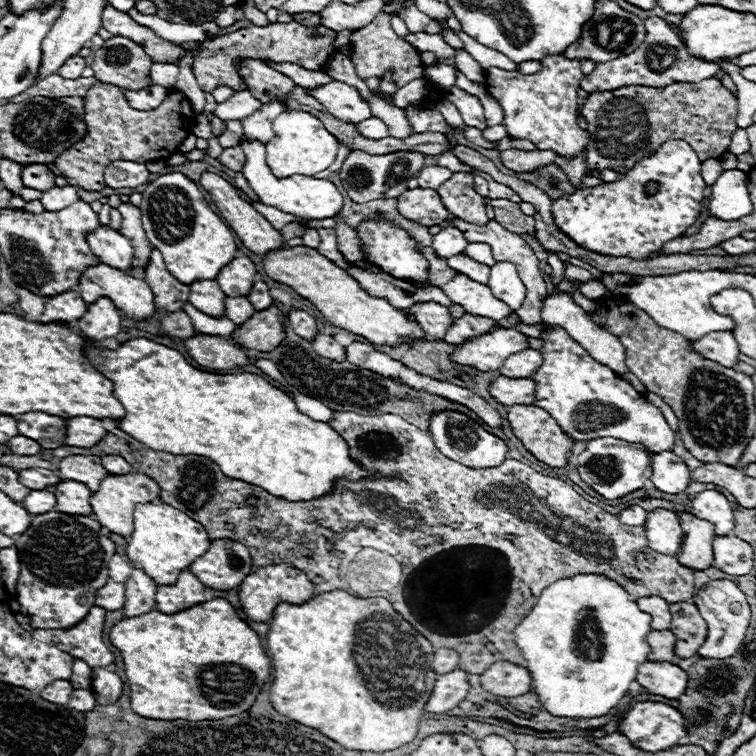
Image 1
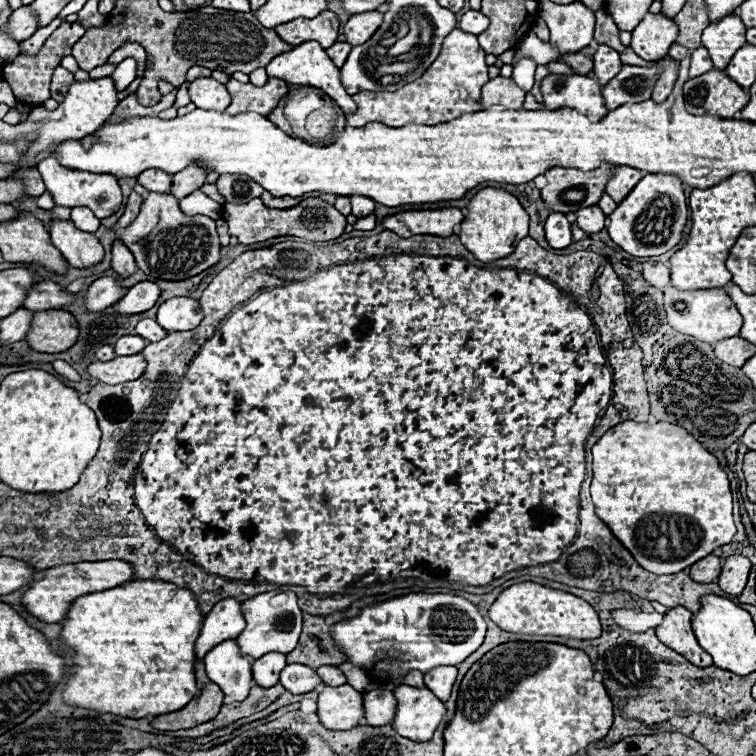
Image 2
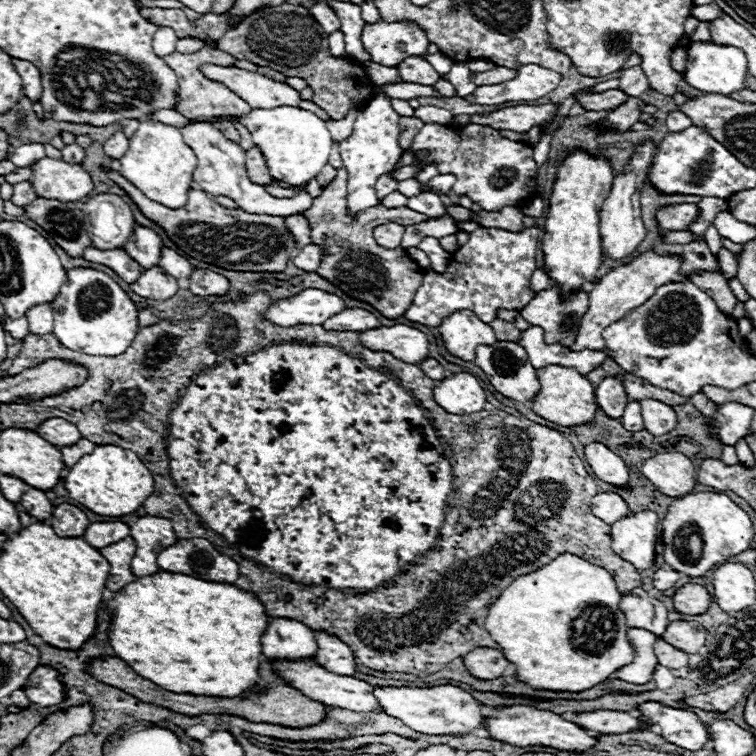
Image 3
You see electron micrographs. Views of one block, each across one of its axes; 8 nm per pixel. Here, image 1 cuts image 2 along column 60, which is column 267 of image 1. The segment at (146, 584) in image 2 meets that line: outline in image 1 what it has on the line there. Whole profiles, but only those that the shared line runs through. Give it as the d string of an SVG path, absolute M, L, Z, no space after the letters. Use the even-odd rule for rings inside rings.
M332 590L332 592L314 596L304 604L296 604L296 606L292 606L288 602L278 604L274 608L274 614L272 614L268 626L270 626L270 630L266 634L266 654L270 656L270 662L272 662L270 702L278 710L278 714L322 732L326 738L340 742L340 746L344 746L346 750L362 750L362 752L378 752L380 754L386 750L400 748L402 744L408 744L416 738L418 722L424 712L424 702L428 702L428 694L432 694L432 686L438 678L438 674L432 670L434 648L426 638L422 638L422 634L418 630L414 630L404 618L400 618L400 614L392 608L392 604L386 598L356 598L344 590Z

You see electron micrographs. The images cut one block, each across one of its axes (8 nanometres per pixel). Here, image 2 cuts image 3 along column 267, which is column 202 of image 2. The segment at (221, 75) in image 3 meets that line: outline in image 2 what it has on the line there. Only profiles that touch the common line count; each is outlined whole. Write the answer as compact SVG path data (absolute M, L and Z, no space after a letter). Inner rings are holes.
M196 78L196 80L192 80L190 86L188 86L188 94L190 94L192 102L196 106L204 106L204 110L220 110L222 112L230 106L230 94L228 94L226 86L220 84L218 80L214 80L214 78Z

